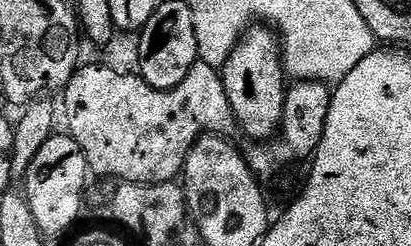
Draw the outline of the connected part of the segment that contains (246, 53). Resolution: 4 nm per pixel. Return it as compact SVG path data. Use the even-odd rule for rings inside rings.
M252 25L244 31L239 38L239 44L233 49L226 63L221 68L225 93L229 97L229 105L235 114L235 122L238 130L244 131L251 141L270 141L275 138L280 127L283 126L283 110L287 100L288 84L285 80L285 68L283 66L283 52L281 39L270 26Z

